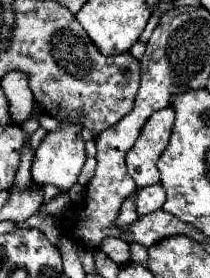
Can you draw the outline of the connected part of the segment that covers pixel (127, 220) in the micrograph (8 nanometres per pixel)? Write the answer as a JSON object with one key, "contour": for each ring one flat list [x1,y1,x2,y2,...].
{"contour":[[127,197,125,203,123,203,123,209,121,209,119,217,117,217,117,227,119,227,123,233,125,233,127,227,133,225,133,223,137,221,137,217,139,217,133,207,135,207,135,205,133,205,133,197]]}

